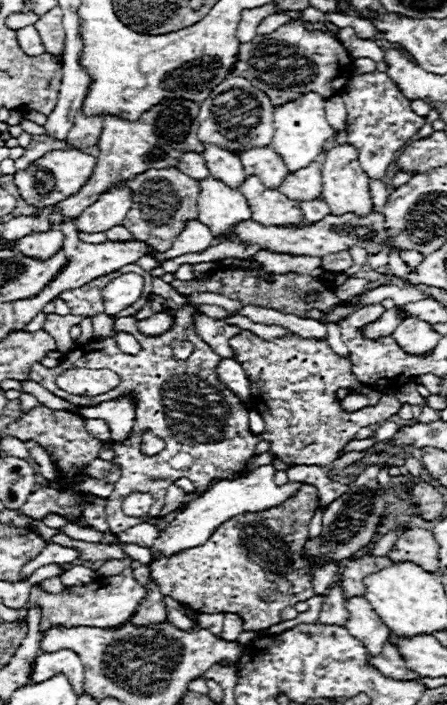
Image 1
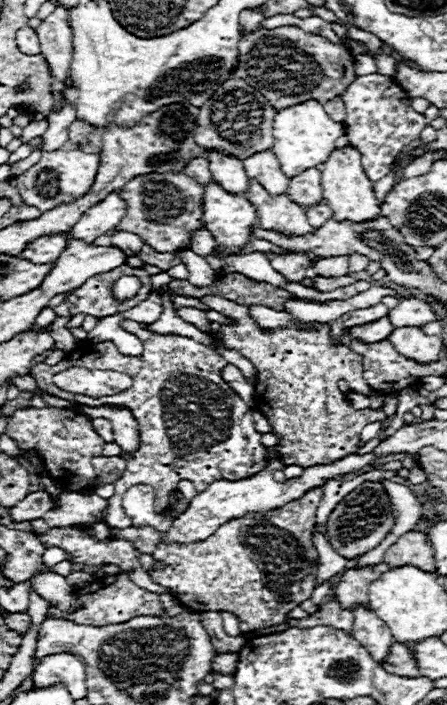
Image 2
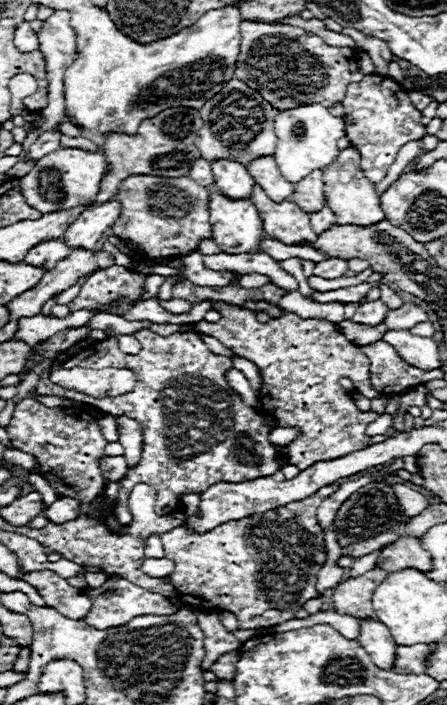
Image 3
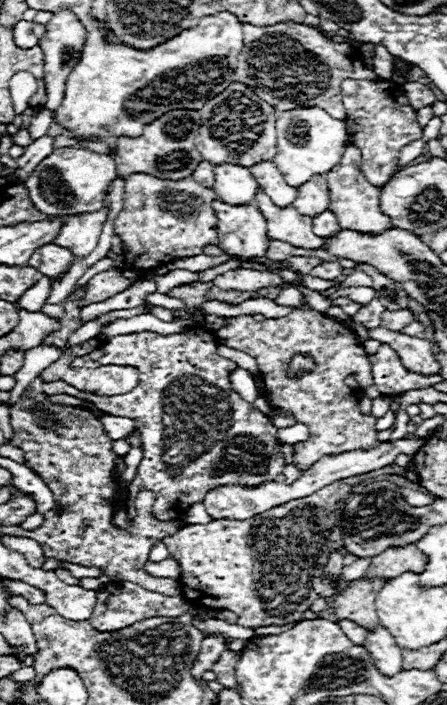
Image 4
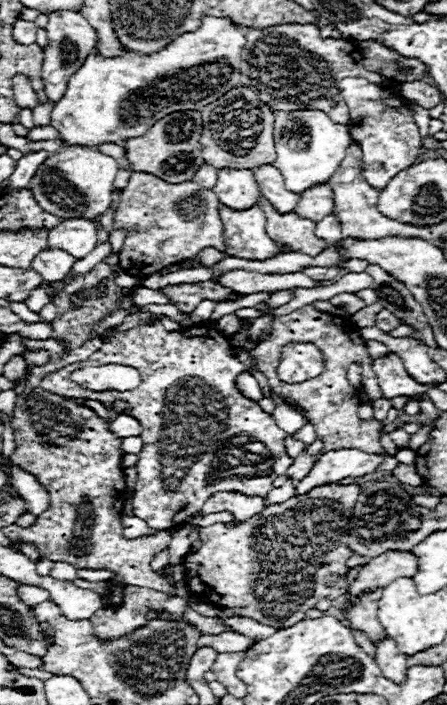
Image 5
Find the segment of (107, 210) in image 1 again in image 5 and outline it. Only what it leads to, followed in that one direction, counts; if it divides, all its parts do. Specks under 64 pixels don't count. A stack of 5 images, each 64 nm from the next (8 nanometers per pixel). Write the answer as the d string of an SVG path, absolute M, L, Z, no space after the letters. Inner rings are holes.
M70 218L62 220L48 232L48 248L66 250L74 258L84 258L96 246L96 226L92 220Z

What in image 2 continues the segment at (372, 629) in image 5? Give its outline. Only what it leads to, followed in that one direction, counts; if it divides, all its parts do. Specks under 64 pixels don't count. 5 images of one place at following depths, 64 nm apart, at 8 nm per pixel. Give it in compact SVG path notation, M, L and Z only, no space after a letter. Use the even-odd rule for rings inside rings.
M382 562L376 566L368 566L364 570L356 570L356 568L346 570L340 576L336 588L332 590L340 602L340 608L352 610L356 604L370 608L368 606L368 586L370 582L374 582L374 578L380 578L386 572L386 568L388 566Z

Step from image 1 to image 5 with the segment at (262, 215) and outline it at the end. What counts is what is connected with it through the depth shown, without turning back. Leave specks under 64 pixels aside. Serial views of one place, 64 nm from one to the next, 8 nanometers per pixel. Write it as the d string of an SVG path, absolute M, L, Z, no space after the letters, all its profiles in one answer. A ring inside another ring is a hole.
M260 198L258 206L266 214L266 232L280 246L286 246L294 252L302 252L308 256L318 256L328 248L328 244L314 234L316 224L312 220L300 218L294 212L278 214L266 198Z

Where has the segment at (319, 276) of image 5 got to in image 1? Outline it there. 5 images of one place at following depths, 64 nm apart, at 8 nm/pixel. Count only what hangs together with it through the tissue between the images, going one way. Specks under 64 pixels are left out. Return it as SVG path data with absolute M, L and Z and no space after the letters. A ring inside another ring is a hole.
M338 252L338 254L328 254L322 258L322 270L332 272L332 274L342 274L352 266L352 256L350 252Z

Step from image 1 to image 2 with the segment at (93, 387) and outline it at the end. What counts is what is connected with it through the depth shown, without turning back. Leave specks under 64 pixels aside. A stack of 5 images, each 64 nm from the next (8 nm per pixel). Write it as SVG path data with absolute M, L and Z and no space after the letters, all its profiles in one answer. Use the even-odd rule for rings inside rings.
M72 366L54 376L54 384L66 392L84 396L110 396L132 386L132 378L114 370L88 370L82 366Z

